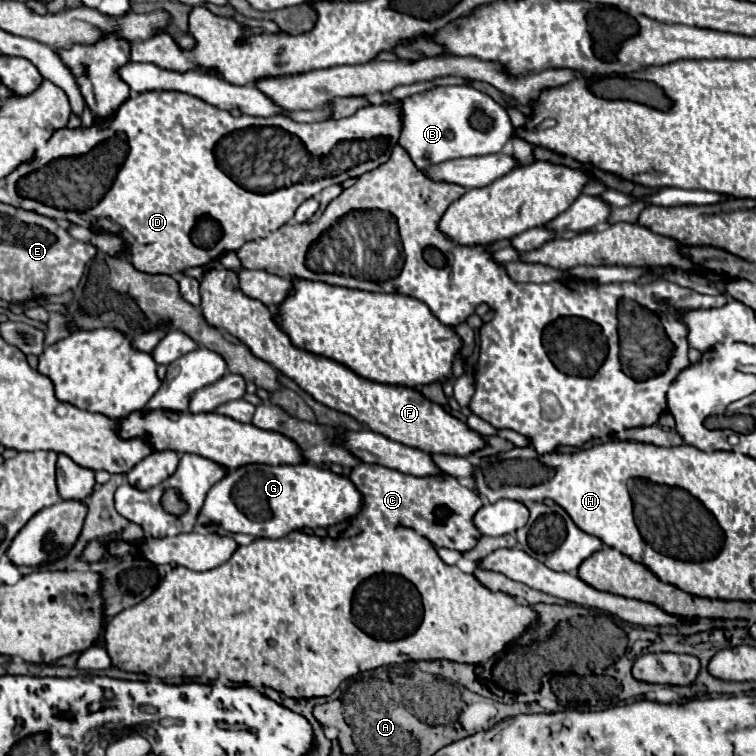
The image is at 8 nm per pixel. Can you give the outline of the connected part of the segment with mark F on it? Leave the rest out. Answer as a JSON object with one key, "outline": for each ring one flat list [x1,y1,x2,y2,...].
{"outline":[[208,270,204,274,204,280,200,282,200,294,202,294,200,308,208,324,228,330,230,334,246,342,246,346,252,350,254,356,266,360,284,376,292,378,314,400,338,412,350,414,358,422,366,424,372,432,378,432,404,446,418,448,422,452,446,452,446,454,468,456,484,446,484,440,478,432,470,430,458,418,450,416,440,404,430,402,414,388,390,386,390,384,366,380,330,358,316,356,296,348,290,342,288,334,284,334,278,328,270,310,262,302,248,298,240,290,238,276,232,270]]}

